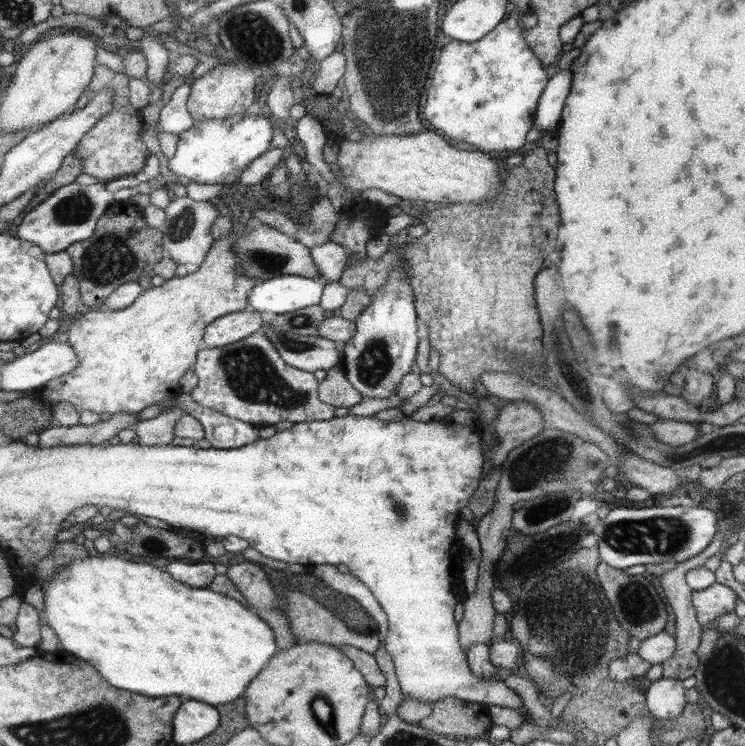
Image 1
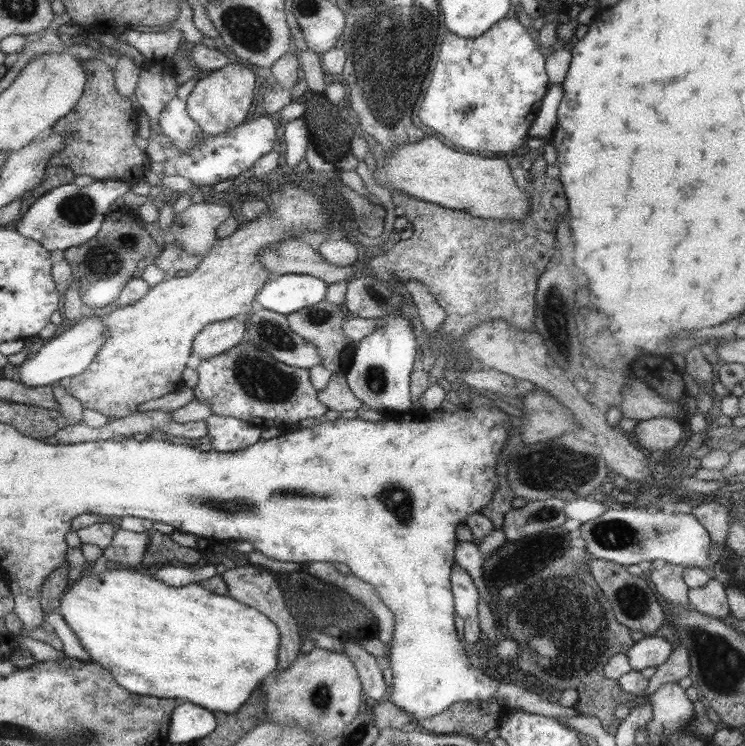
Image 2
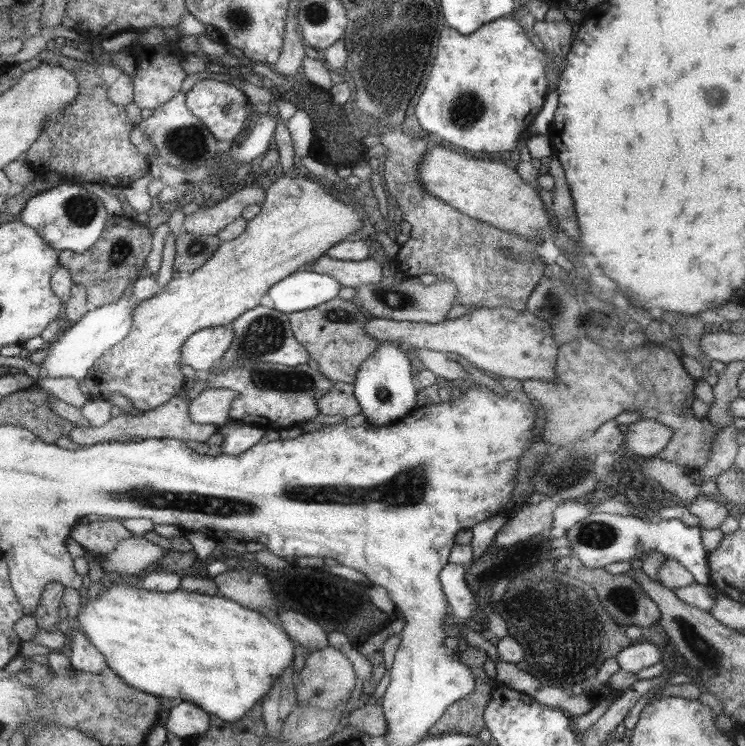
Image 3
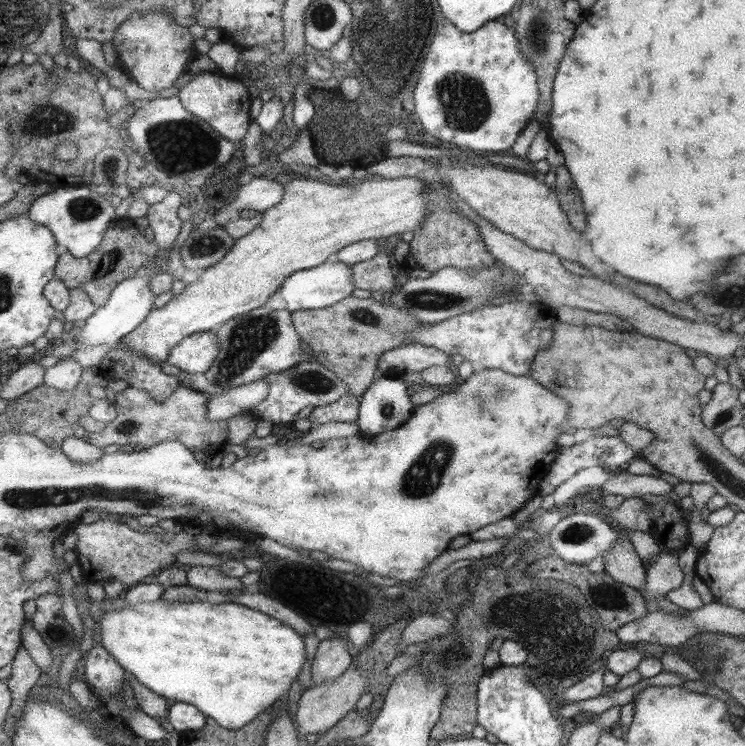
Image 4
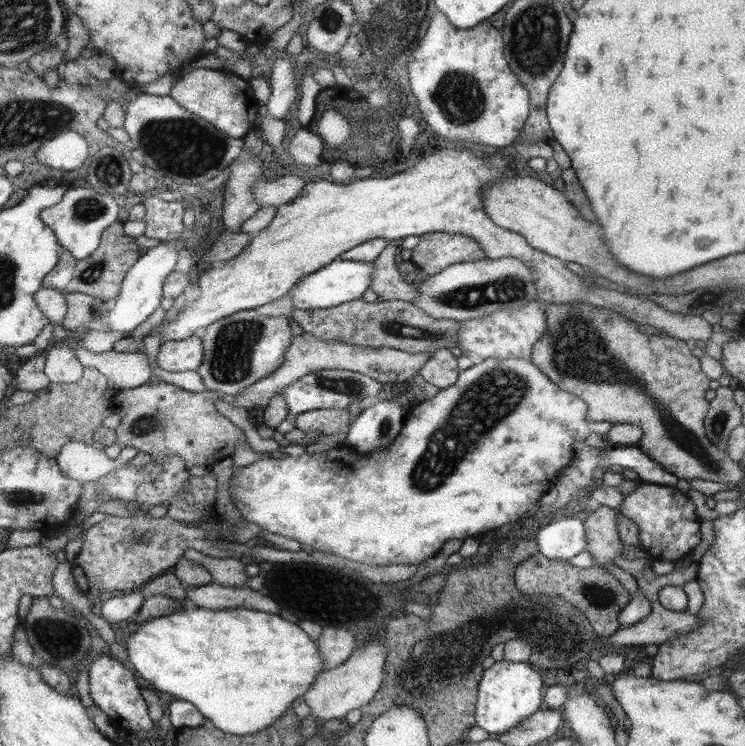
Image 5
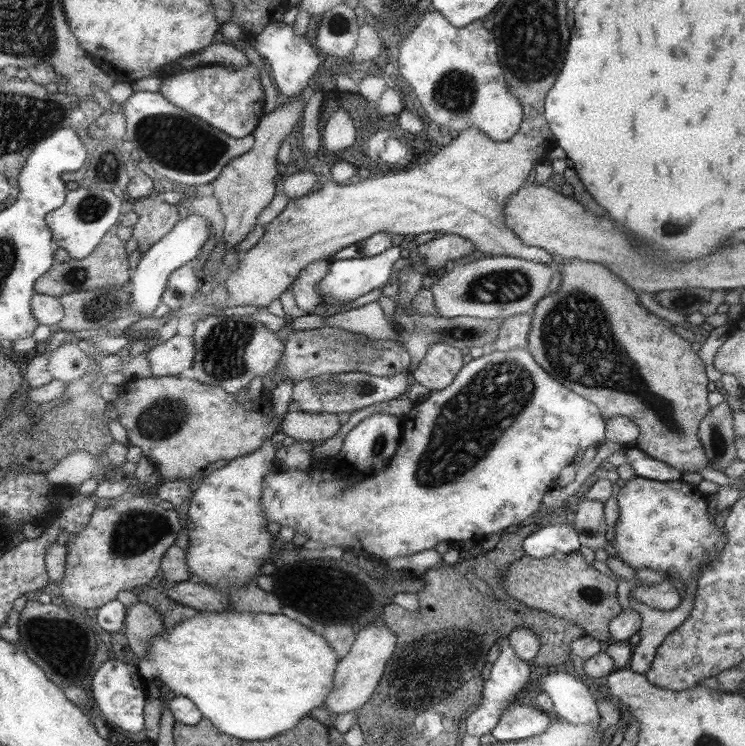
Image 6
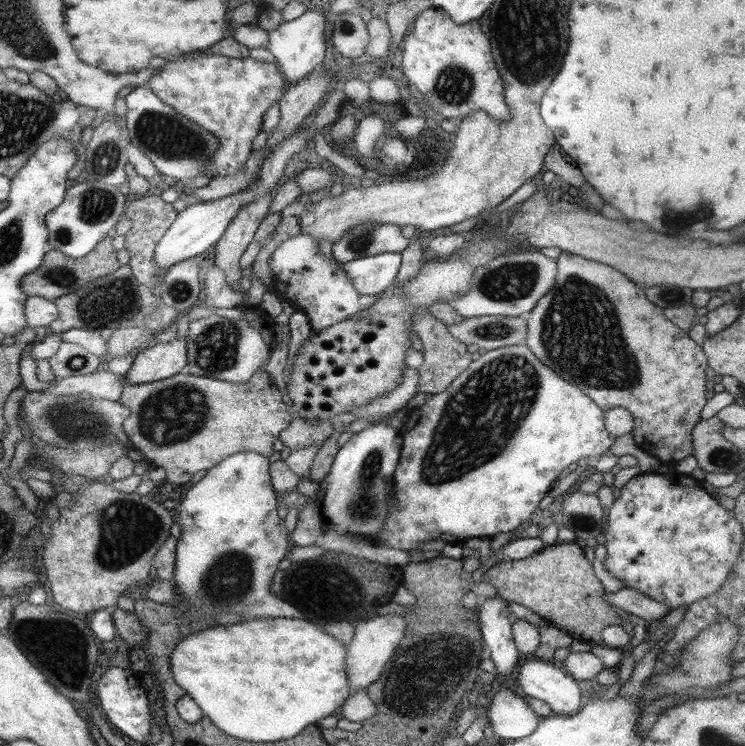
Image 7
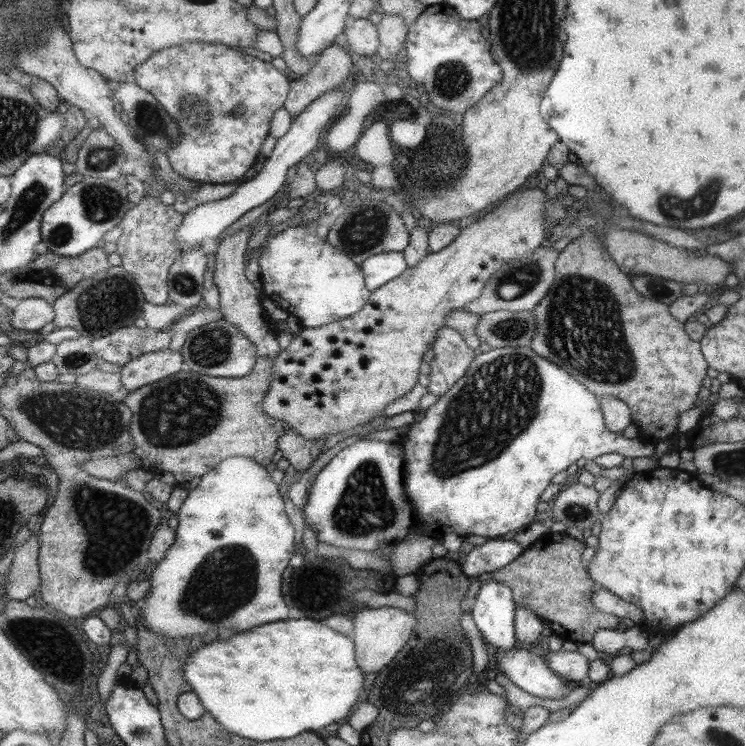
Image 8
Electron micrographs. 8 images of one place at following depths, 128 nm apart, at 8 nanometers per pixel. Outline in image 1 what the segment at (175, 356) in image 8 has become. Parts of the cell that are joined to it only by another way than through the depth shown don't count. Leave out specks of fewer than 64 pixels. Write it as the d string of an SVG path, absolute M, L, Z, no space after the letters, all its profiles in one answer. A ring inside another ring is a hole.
M251 311L232 312L220 316L206 327L203 335L204 348L222 347L237 342L250 334L260 331L263 320Z

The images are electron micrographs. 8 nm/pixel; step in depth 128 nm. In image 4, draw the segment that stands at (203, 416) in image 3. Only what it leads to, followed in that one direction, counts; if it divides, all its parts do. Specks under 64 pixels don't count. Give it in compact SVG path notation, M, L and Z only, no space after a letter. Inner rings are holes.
M259 380L256 383L243 384L220 394L211 394L206 398L206 414L210 420L226 420L237 414L250 411L255 405L265 399L266 383Z

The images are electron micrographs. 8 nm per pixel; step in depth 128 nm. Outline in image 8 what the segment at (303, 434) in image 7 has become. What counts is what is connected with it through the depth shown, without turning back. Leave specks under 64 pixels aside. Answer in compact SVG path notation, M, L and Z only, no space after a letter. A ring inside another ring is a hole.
M290 430L277 440L276 449L281 451L281 457L296 471L305 472L317 458L324 441L325 439L304 440L297 432Z

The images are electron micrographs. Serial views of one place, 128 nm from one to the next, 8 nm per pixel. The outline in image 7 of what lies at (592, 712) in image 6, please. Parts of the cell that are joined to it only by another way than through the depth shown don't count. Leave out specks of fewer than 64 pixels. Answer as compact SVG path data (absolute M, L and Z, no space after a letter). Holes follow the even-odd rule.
M533 655L521 659L517 683L525 696L545 703L557 715L571 716L579 712L581 690L573 677L562 668L543 662Z

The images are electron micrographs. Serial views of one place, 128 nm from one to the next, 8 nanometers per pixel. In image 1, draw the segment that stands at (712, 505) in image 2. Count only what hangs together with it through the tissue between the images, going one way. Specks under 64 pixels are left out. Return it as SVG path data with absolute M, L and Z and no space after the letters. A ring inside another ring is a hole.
M715 530L715 535L713 536L711 542L706 546L705 549L703 549L699 554L697 554L697 556L687 559L684 564L676 563L674 568L672 568L669 571L666 571L661 576L659 576L659 585L663 589L663 596L665 599L667 599L667 602L670 604L673 613L675 615L675 645L676 645L675 653L671 656L671 658L661 663L662 666L661 677L671 677L682 681L684 678L689 678L689 676L693 675L695 672L695 666L697 666L697 662L699 662L699 658L696 656L696 649L698 648L697 644L699 644L699 638L701 638L702 627L697 622L695 608L693 608L691 600L692 590L689 588L689 586L687 586L684 576L688 570L691 570L692 568L695 567L703 566L703 563L705 563L705 561L709 559L709 557L715 554L719 554L721 550L720 546L722 546L722 538L720 538L720 536L716 534Z

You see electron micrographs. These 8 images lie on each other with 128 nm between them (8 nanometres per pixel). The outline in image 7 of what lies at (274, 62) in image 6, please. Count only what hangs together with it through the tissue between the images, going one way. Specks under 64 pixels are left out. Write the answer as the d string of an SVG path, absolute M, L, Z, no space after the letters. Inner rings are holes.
M307 9L303 14L294 20L281 22L275 30L269 30L267 34L267 50L279 64L279 70L287 78L287 82L293 83L301 78L305 78L312 71L320 68L321 62L325 60L325 38L323 36L323 27L325 17L317 9Z

